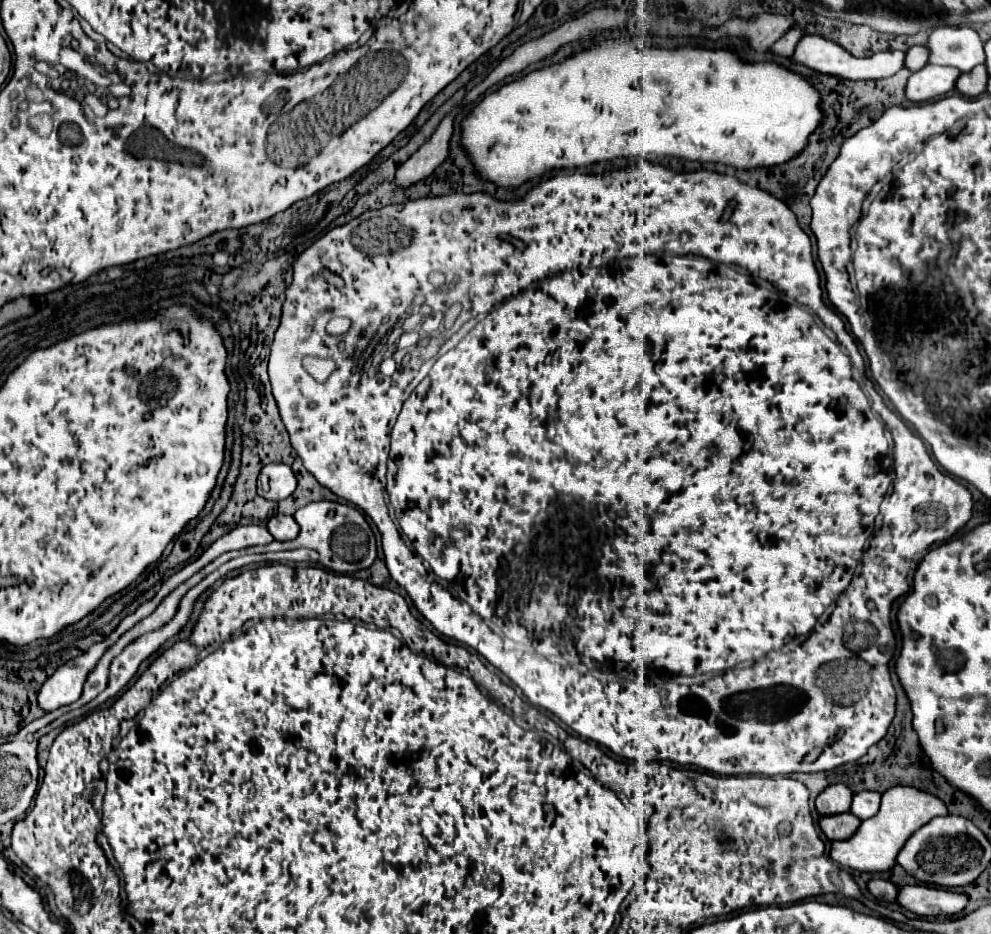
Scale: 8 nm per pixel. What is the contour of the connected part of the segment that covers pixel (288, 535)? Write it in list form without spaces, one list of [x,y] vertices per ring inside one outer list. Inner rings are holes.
[[[273,515],[267,523],[267,529],[277,541],[289,541],[299,535],[299,525],[289,515]]]

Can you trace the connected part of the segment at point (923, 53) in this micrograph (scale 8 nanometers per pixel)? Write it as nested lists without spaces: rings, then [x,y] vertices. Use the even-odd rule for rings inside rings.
[[[911,47],[907,51],[907,59],[905,59],[905,65],[911,69],[911,71],[919,71],[927,65],[927,47]]]

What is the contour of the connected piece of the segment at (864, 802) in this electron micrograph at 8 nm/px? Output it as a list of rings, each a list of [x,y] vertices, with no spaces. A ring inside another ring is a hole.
[[[859,791],[859,793],[853,795],[851,813],[855,817],[859,817],[861,821],[871,819],[873,815],[877,815],[879,803],[881,803],[881,793],[877,793],[877,791]]]

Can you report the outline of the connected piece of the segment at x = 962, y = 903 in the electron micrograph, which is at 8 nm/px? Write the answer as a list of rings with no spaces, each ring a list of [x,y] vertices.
[[[905,885],[899,889],[897,903],[921,917],[937,917],[939,913],[961,913],[969,903],[969,895],[925,885]]]

